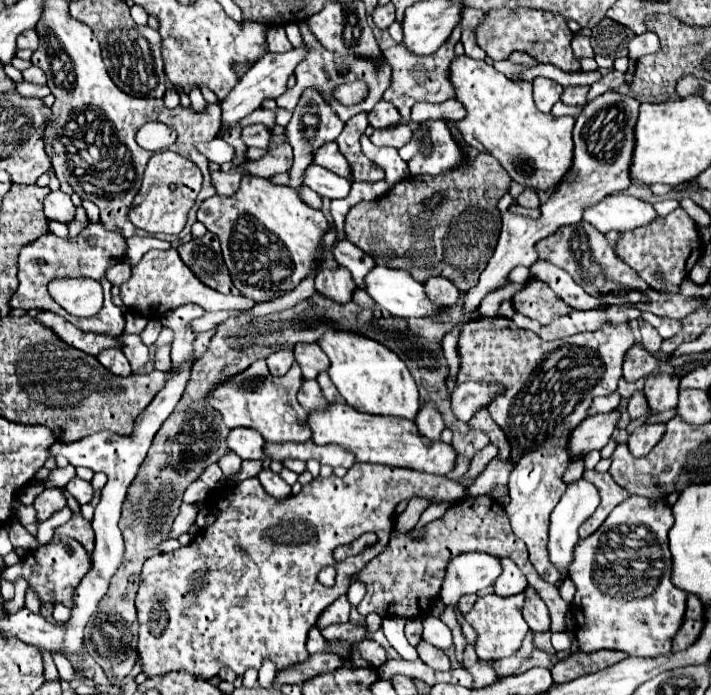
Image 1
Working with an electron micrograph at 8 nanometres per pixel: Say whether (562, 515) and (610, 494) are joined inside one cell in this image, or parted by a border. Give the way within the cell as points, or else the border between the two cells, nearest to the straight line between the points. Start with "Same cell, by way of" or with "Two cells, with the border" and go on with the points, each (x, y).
Two cells, with the border (578, 530), (581, 524), (584, 524), (585, 520), (588, 520), (593, 515), (593, 512), (600, 504), (599, 491), (590, 482)

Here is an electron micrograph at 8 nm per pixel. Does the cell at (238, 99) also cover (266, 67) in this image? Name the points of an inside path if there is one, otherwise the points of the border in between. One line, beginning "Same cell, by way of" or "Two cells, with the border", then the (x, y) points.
Same cell, by way of (254, 76)

